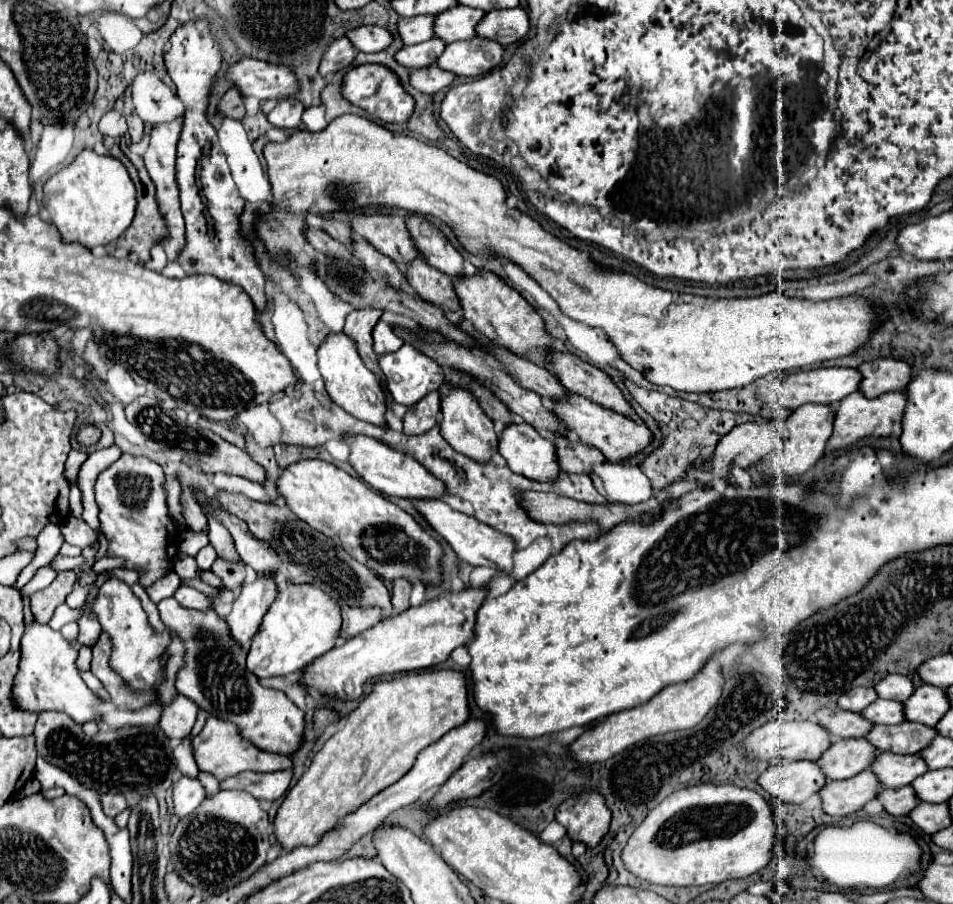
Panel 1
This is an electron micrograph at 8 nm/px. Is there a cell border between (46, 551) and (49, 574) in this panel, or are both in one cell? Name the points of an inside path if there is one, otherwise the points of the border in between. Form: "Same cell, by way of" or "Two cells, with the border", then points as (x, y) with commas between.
Two cells, with the border (22, 589), (24, 588), (24, 585), (27, 585), (32, 580), (32, 577), (34, 577), (38, 569), (41, 569), (42, 567), (49, 565)

